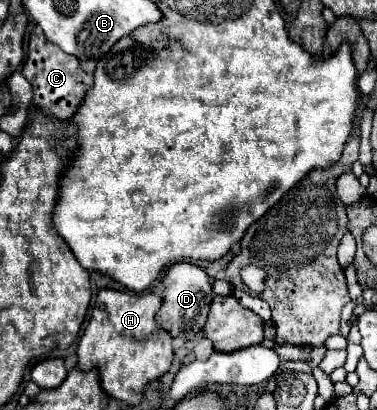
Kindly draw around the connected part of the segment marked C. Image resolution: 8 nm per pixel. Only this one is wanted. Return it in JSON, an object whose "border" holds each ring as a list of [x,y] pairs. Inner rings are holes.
{"border":[[[37,27],[31,37],[29,37],[29,51],[27,51],[27,61],[21,69],[23,77],[31,83],[33,87],[33,105],[53,117],[53,119],[63,119],[67,121],[79,107],[81,99],[85,97],[85,93],[91,89],[93,85],[93,75],[85,75],[81,71],[79,61],[73,55],[67,55],[63,49],[55,47],[55,43],[49,43],[41,31],[41,27]]]}

